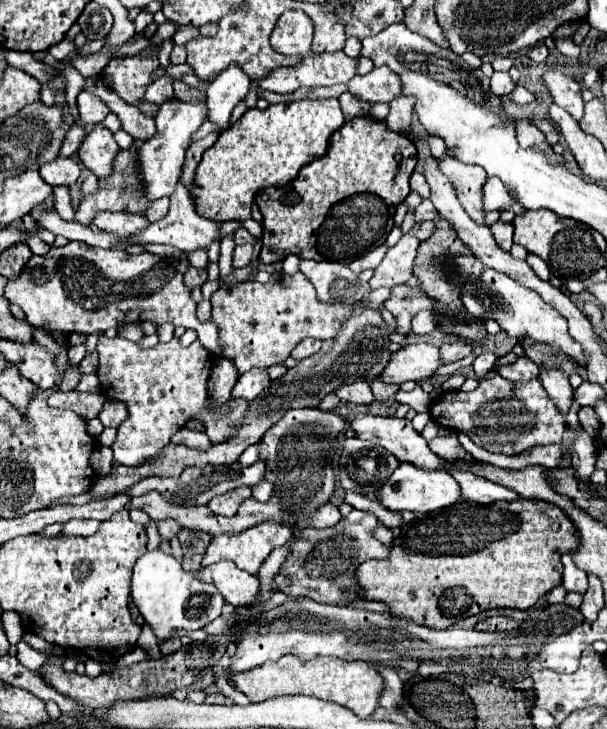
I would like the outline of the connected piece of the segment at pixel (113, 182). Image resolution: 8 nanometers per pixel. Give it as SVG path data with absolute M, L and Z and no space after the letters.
M136 143L126 149L126 151L120 151L116 161L114 161L114 171L110 177L106 179L100 179L100 191L96 195L84 195L76 215L74 215L74 221L80 223L80 225L86 225L90 227L92 225L92 219L96 217L96 213L100 211L128 211L128 213L146 213L150 201L144 197L142 193L142 185L140 185L140 171L138 171L138 155L136 155Z

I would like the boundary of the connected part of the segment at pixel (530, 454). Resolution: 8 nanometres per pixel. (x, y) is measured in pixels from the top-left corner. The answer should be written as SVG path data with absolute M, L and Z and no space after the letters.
M458 433L458 439L462 443L462 447L480 463L488 463L488 465L496 465L496 467L506 467L506 469L514 469L514 471L520 471L520 469L526 469L530 465L540 465L540 467L546 467L546 469L556 469L564 457L564 445L558 443L558 445L544 445L544 447L534 447L522 455L514 455L514 457L508 457L508 455L494 455L494 453L488 453L486 449L474 445L470 441L470 437L466 437L464 433Z

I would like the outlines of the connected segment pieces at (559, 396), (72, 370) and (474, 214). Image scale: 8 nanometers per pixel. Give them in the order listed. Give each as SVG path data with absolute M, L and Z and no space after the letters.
M542 371L538 377L546 389L546 393L550 395L550 399L558 405L558 409L562 411L562 415L568 413L574 397L574 389L568 383L568 375L562 371Z
M68 367L68 371L64 373L64 379L60 383L60 391L71 391L75 389L80 381L80 369L78 367Z
M482 191L476 193L468 193L466 199L460 199L466 213L472 217L472 221L476 221L478 225L486 225L486 213L484 213L484 201L482 201Z

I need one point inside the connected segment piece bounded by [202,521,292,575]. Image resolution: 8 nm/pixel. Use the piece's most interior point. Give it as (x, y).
(248, 549)

